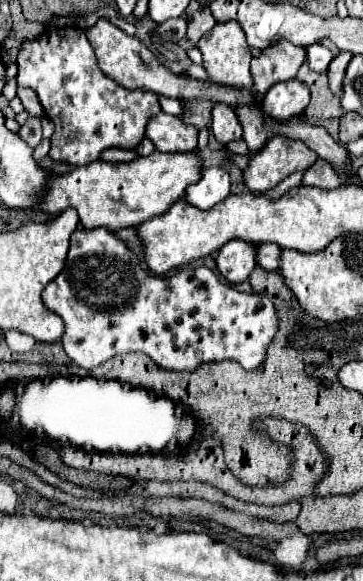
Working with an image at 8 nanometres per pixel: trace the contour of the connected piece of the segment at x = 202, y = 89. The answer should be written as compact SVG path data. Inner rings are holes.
M99 19L97 25L93 25L91 29L87 29L87 37L95 49L95 55L99 59L99 67L103 69L103 73L111 79L115 79L121 87L125 89L145 89L145 91L153 91L157 95L167 95L167 97L175 97L175 99L209 99L209 101L219 101L219 103L227 103L233 105L233 109L239 103L251 103L249 93L237 91L237 89L227 89L227 87L219 87L215 83L209 81L197 81L193 77L187 75L175 75L171 73L163 63L159 63L159 59L155 57L153 51L149 51L139 39L129 37L127 33L123 33L119 27L115 27L109 19Z

